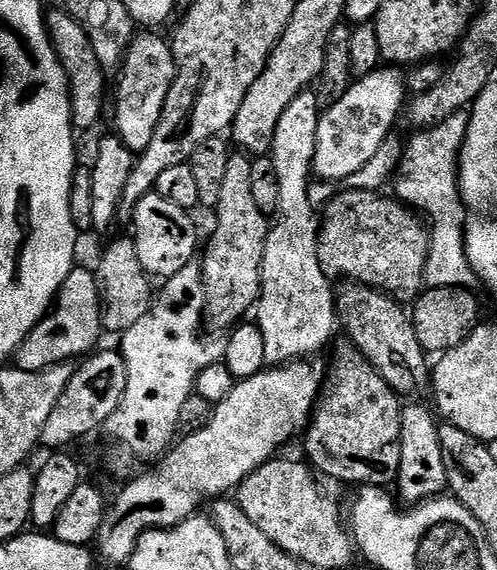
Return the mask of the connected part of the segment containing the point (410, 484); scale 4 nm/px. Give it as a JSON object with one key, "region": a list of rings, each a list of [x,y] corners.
{"region":[[[405,405],[400,412],[402,464],[398,464],[398,476],[394,486],[395,489],[400,489],[398,498],[404,504],[427,502],[441,497],[448,490],[446,460],[442,456],[442,440],[440,439],[441,425],[433,411],[429,410],[424,406]]]}

